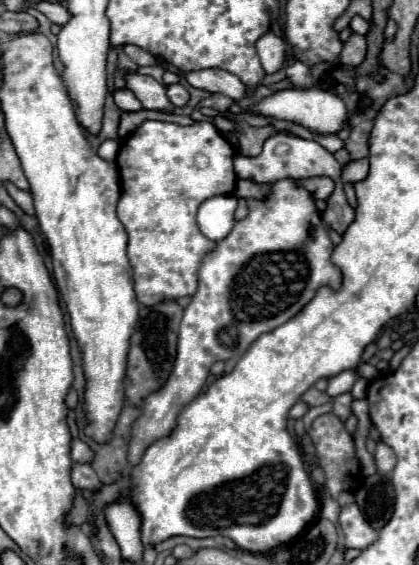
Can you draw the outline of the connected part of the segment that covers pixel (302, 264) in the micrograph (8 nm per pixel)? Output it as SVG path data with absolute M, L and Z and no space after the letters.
M279 180L273 184L271 194L263 200L249 200L249 214L245 220L235 222L231 234L217 242L215 250L211 250L203 266L199 270L199 288L185 308L185 316L179 328L179 342L177 342L177 358L173 372L167 384L145 398L143 416L133 424L133 440L129 442L129 462L135 466L143 456L145 448L167 436L175 428L177 414L199 394L203 388L209 368L213 362L239 358L253 340L261 334L275 330L289 318L293 318L317 292L319 286L329 284L333 288L339 286L339 270L331 264L333 242L329 240L327 230L323 228L321 216L315 208L313 196L305 188L297 188L293 180Z

